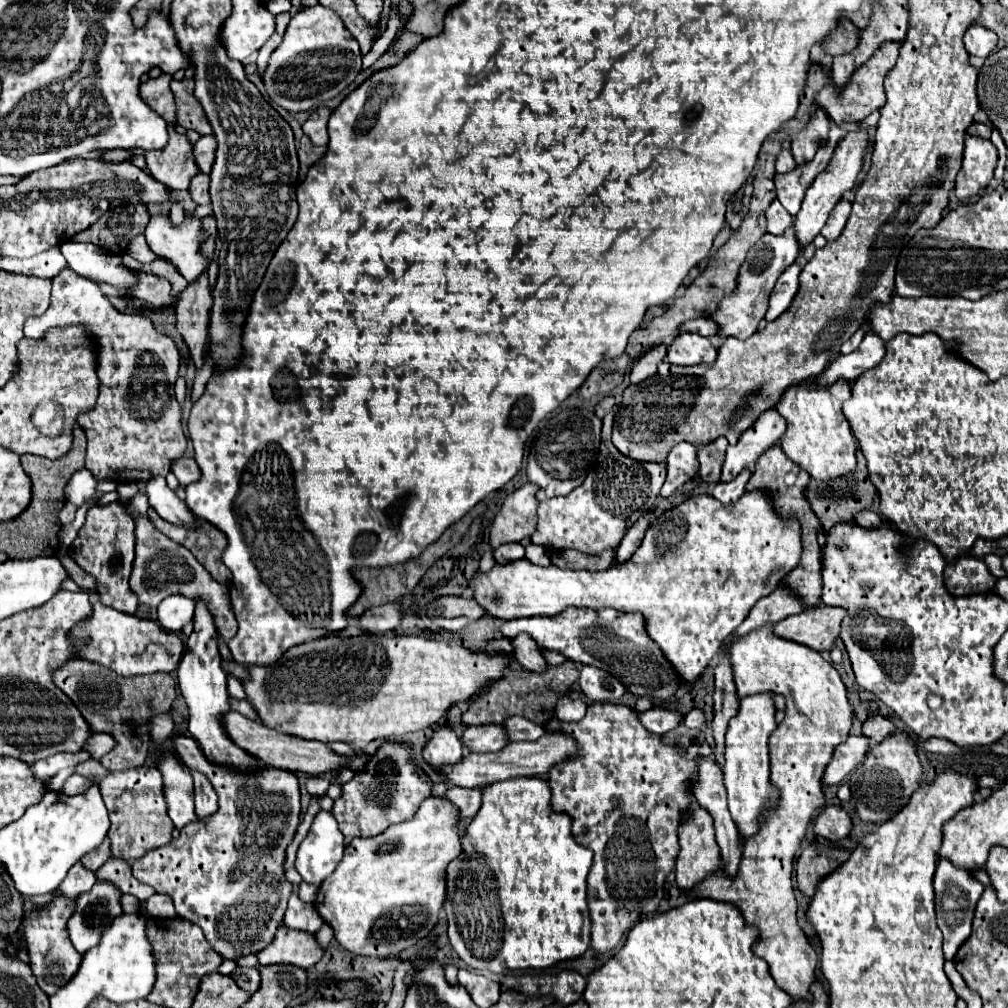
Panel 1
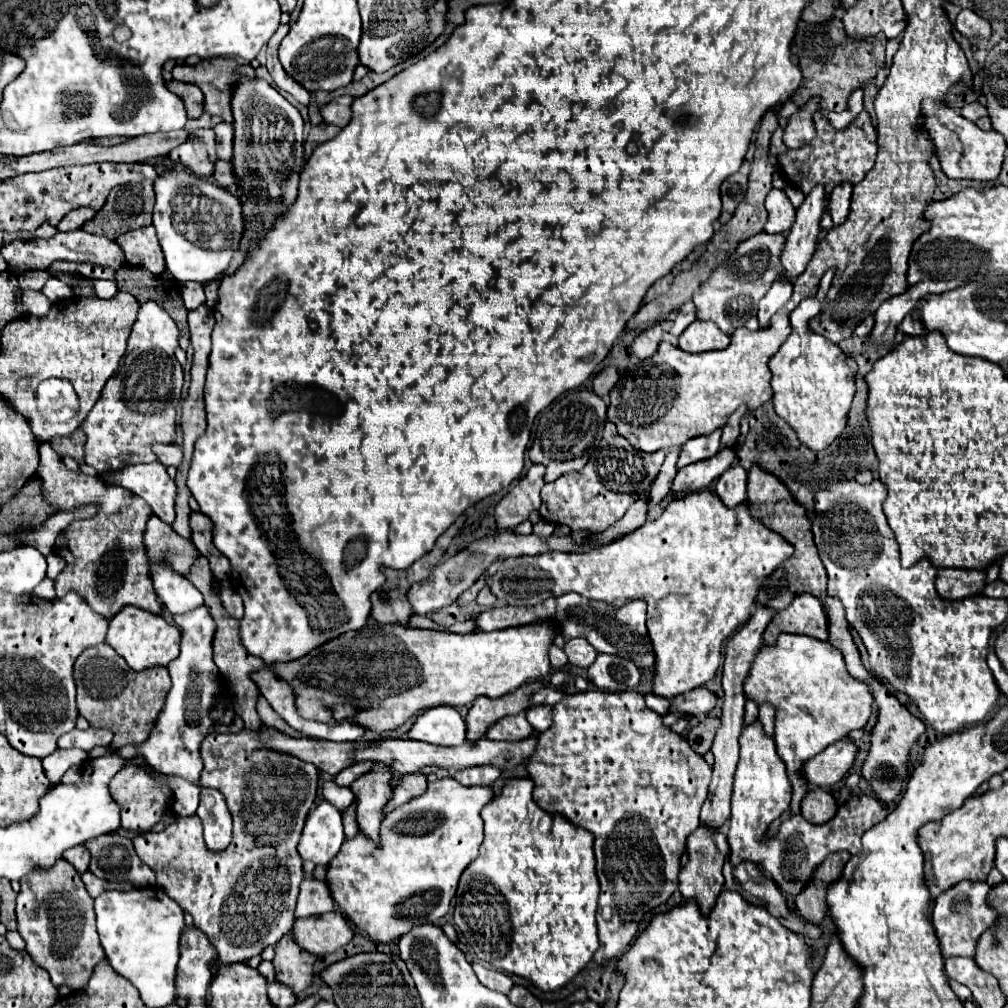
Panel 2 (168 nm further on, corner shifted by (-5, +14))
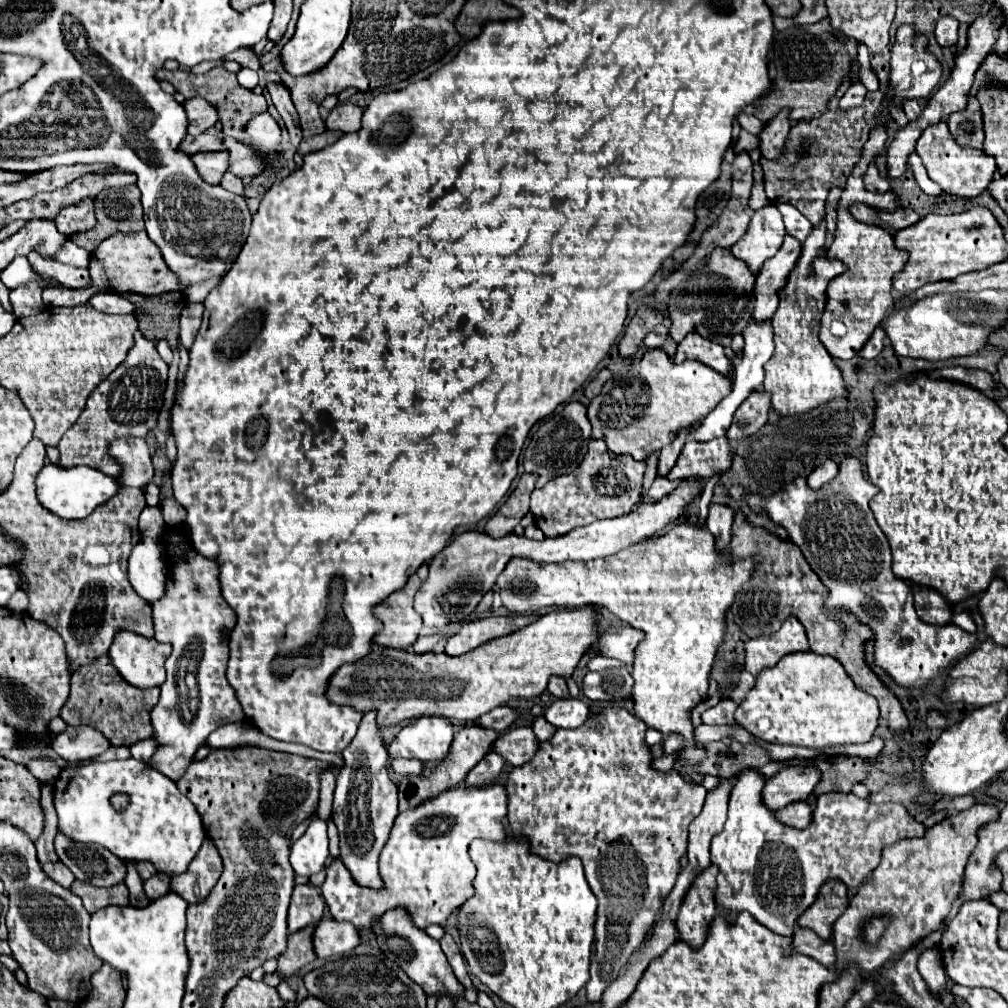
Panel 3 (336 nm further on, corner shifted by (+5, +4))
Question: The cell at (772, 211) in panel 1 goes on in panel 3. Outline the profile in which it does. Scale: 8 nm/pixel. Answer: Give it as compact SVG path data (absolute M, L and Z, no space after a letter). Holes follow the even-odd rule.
M774 204L764 206L752 214L752 222L748 232L738 240L730 252L744 260L752 272L758 272L764 260L778 252L778 246L784 242L784 222L782 214L776 210Z

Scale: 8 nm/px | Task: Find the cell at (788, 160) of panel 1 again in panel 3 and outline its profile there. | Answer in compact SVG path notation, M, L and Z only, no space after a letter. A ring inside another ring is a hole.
M744 130L740 132L740 138L738 138L738 142L734 144L734 150L736 150L736 152L746 150L746 152L750 154L752 162L758 162L758 160L762 158L762 154L760 154L760 146L758 146L758 136L748 134L748 132L744 132Z

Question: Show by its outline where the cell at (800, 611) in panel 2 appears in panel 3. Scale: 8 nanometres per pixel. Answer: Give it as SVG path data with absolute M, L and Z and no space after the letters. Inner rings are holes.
M790 616L778 632L758 636L746 644L744 668L756 676L758 670L774 666L784 654L806 650L810 650L806 630L794 616Z

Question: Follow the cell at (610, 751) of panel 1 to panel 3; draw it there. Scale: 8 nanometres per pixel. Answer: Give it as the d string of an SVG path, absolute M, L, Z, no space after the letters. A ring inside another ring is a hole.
M610 706L610 708L602 708L600 712L592 712L588 716L588 720L578 726L578 728L556 728L554 736L548 738L546 742L540 742L534 758L522 766L516 766L510 772L510 788L508 788L508 780L506 780L506 792L510 796L508 802L508 822L512 828L512 834L516 836L526 836L530 840L532 852L552 860L552 862L560 862L564 860L568 854L574 854L582 860L584 870L586 870L586 880L594 892L594 896L598 898L598 918L594 924L594 958L590 964L590 980L586 984L588 990L588 1000L590 1002L598 1002L602 992L606 990L606 986L610 986L610 982L614 982L614 978L618 976L620 968L628 962L630 954L634 950L638 950L650 930L650 926L656 920L658 910L662 908L666 896L670 894L670 890L674 888L674 882L678 878L678 870L680 870L680 858L686 854L686 840L688 840L688 824L694 820L694 816L700 814L704 798L706 798L706 788L700 786L698 782L686 782L686 778L682 778L682 774L678 774L676 770L668 770L668 772L660 772L652 768L652 752L650 746L644 742L644 734L646 734L648 726L640 720L634 718L632 712L628 712L626 708L618 708L618 706Z

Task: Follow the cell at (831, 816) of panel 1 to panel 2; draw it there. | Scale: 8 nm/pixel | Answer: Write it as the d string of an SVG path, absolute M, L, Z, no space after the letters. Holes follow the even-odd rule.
M808 788L800 808L802 808L802 816L812 824L824 824L832 820L832 814L836 814L838 810L836 800L820 788Z

